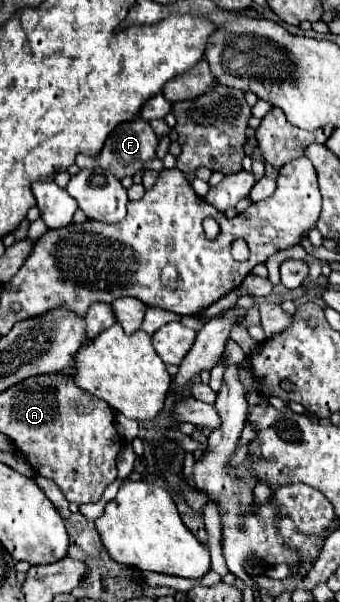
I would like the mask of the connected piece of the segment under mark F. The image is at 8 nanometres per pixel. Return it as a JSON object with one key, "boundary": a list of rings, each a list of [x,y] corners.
{"boundary":[[[136,117],[136,119],[132,119],[132,121],[120,123],[120,125],[110,133],[110,137],[106,139],[102,151],[100,151],[96,157],[78,155],[78,157],[76,157],[76,165],[78,165],[80,169],[84,169],[84,167],[102,167],[102,169],[108,169],[110,173],[114,173],[114,177],[124,179],[124,177],[132,177],[136,171],[144,169],[144,163],[156,157],[156,147],[158,147],[158,137],[156,137],[156,133],[152,131],[150,123],[148,123],[146,119],[142,119],[142,117]]]}

